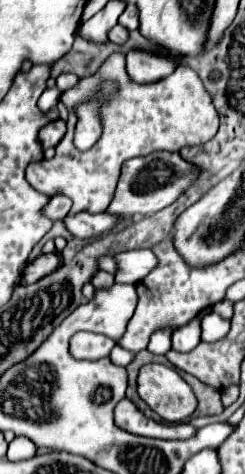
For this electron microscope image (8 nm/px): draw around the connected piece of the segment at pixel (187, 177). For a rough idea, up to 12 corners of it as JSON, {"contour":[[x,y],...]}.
{"contour":[[178,153],[122,165],[106,213],[152,215],[196,179]]}

